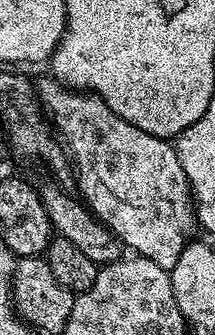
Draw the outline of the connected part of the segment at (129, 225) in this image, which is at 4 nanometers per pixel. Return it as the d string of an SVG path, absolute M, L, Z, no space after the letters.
M45 76L41 82L38 82L38 102L46 111L46 114L52 117L53 124L60 129L60 134L64 137L65 143L63 142L63 145L70 155L70 165L74 171L74 186L80 189L80 191L78 191L79 197L82 199L84 205L95 214L96 221L104 223L127 249L128 246L132 249L129 251L131 251L133 255L145 258L146 260L154 260L154 264L158 264L158 268L170 272L174 268L174 264L178 262L178 256L193 237L192 229L195 231L198 226L196 207L192 201L192 189L186 180L186 172L182 172L182 164L176 155L175 145L173 145L169 139L159 138L150 132L142 132L142 128L138 128L134 124L122 120L103 100L97 98L95 94L71 89L65 86L63 82L57 82L56 79L51 76Z

